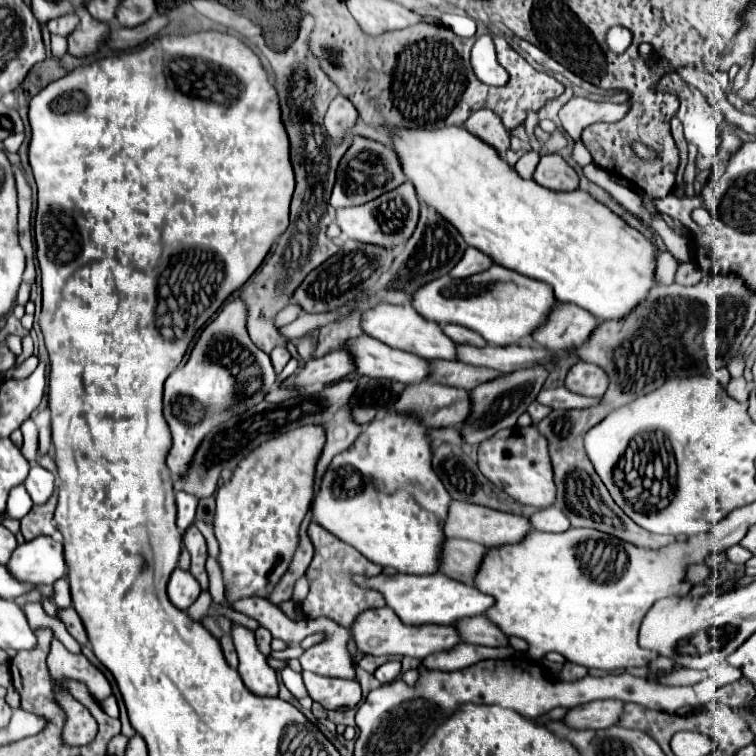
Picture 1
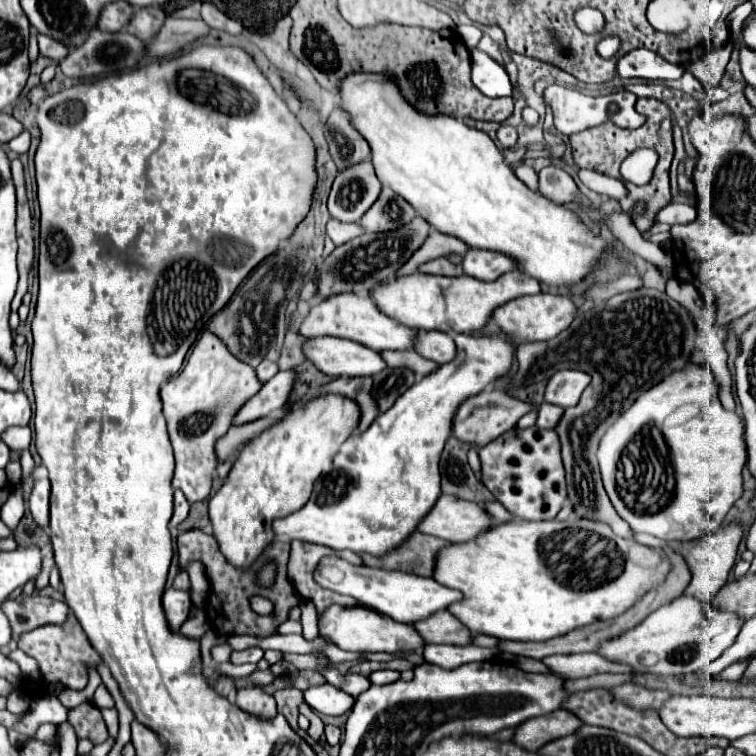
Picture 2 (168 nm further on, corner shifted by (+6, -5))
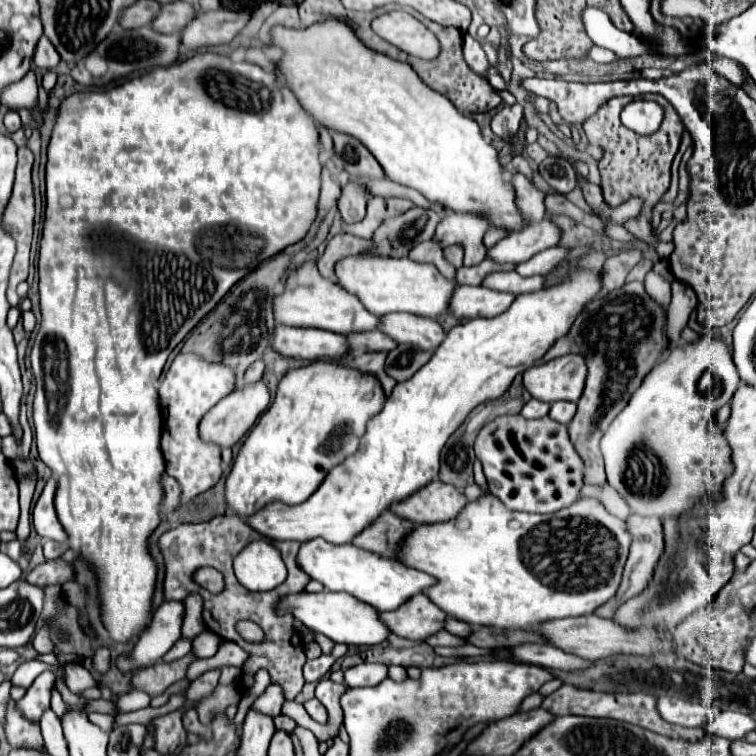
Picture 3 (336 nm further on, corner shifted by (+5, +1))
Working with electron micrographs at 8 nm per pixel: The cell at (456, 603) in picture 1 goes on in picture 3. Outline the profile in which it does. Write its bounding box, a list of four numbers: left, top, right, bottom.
[298,538,438,612]

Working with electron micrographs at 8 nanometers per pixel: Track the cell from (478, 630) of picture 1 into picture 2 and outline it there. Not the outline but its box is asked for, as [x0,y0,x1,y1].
[413,610,471,644]

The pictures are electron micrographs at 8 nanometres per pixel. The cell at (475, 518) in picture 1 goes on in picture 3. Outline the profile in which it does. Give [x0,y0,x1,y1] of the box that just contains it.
[392,480,468,526]

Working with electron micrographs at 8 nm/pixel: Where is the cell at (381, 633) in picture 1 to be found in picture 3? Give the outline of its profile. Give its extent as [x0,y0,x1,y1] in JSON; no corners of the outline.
[280,592,390,644]

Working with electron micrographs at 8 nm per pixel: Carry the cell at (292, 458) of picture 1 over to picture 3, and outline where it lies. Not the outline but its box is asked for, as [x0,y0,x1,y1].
[226,362,384,520]

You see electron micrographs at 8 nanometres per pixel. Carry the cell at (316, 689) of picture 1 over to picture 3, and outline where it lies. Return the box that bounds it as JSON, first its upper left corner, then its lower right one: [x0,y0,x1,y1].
[316,678,346,738]

